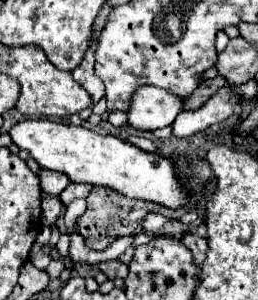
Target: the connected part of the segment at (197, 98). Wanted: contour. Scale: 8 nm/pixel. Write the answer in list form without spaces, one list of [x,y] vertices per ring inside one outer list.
[[[215,76],[211,80],[205,80],[199,84],[199,88],[185,100],[185,110],[195,110],[199,106],[203,106],[217,90],[221,90],[227,84],[227,80],[223,76]]]

